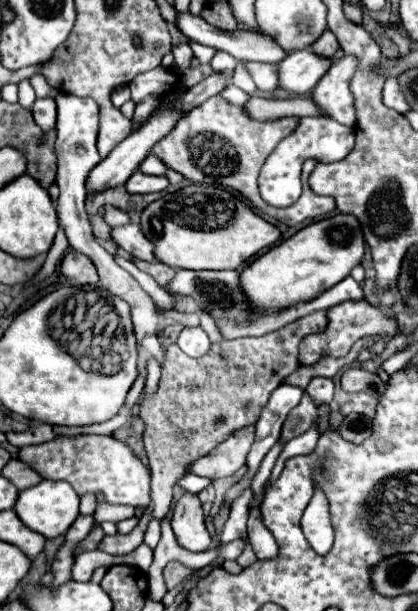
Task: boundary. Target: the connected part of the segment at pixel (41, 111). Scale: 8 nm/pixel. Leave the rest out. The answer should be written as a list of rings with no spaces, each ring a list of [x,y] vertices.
[[[53,98],[35,100],[31,112],[33,112],[33,118],[41,126],[43,132],[55,128],[55,100]]]

